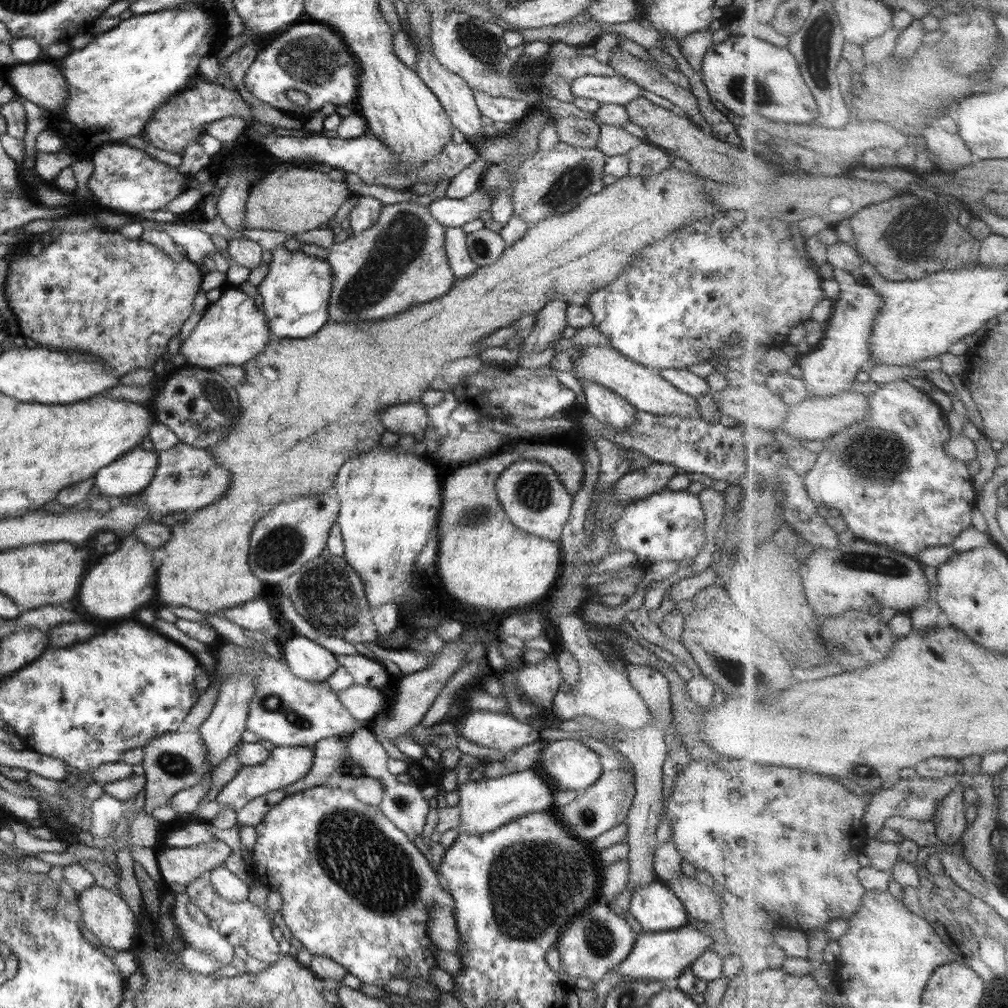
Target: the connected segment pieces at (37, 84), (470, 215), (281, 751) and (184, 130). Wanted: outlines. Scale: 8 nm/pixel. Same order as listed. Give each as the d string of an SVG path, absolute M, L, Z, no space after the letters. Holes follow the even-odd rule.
M16 64L4 68L3 72L18 97L34 102L51 114L68 104L69 84L53 64Z
M478 189L462 200L444 197L434 200L427 206L431 215L447 227L462 227L480 216L484 210L490 211L495 198Z
M275 747L271 750L266 762L254 766L243 766L238 771L238 774L220 789L215 800L219 805L233 808L238 812L243 806L246 806L248 802L252 802L258 796L268 794L268 792L272 792L273 790L281 790L281 788L290 786L294 782L298 782L298 780L304 778L311 769L313 758L313 747Z
M200 76L188 88L173 94L160 108L156 109L143 128L141 136L160 150L182 154L188 144L197 142L197 138L202 133L206 133L205 124L226 116L241 116L248 126L254 122L255 117L253 108L238 91L227 89L215 81L206 81ZM180 150L183 151L180 152Z

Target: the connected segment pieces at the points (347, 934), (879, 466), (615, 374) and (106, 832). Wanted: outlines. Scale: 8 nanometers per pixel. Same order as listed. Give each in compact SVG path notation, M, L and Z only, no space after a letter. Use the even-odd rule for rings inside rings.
M318 785L302 792L286 795L284 799L280 799L278 804L275 804L268 812L264 813L264 816L265 819L255 826L257 839L251 852L254 855L252 875L253 878L258 878L258 883L278 892L282 896L282 909L278 912L282 915L292 935L300 940L310 954L334 960L334 962L343 966L348 973L357 976L362 984L370 984L370 986L385 988L386 982L392 980L392 978L406 980L417 978L422 982L432 982L429 974L432 968L438 967L436 957L439 949L438 946L432 944L432 940L427 934L426 923L428 923L428 920L426 919L428 919L430 909L436 906L434 892L440 889L440 884L443 884L443 882L436 878L436 872L432 869L432 865L430 865L426 856L408 838L408 835L402 832L380 810L380 807L362 802L352 790Z
M896 380L890 384L881 384L880 389L875 393L869 394L870 402L872 402L872 413L868 419L864 419L862 423L858 423L854 427L850 427L833 438L826 441L826 450L821 453L818 465L806 476L807 489L811 497L818 502L818 504L837 508L842 512L846 518L849 528L853 531L858 539L864 539L872 543L879 543L880 545L890 546L892 549L897 549L900 552L909 554L910 556L917 557L926 548L934 546L951 547L956 543L956 540L962 536L962 532L966 532L966 527L973 526L973 512L977 508L977 500L979 499L976 493L976 485L974 485L974 476L970 472L970 466L962 460L956 460L952 456L948 456L944 444L952 439L952 429L948 427L947 412L942 409L938 402L934 401L928 394L925 394L912 386L906 380ZM911 414L914 418L915 426L908 426L904 415Z
M576 345L575 347L584 348L584 354L573 362L572 372L575 376L586 377L599 382L604 388L618 394L637 410L655 416L701 419L697 400L675 388L658 372L630 360L612 346Z
M105 794L91 802L90 834L93 838L106 838L118 828L122 820L124 802Z

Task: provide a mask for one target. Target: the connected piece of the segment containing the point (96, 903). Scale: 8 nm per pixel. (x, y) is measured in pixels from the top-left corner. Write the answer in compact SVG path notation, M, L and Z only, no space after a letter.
M93 885L79 892L77 899L82 914L83 925L94 934L100 943L116 951L129 951L134 943L134 935L138 928L136 914L116 892Z

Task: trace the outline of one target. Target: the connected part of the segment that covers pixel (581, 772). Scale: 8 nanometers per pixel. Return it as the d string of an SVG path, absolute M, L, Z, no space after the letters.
M576 739L546 741L537 764L532 768L538 771L556 791L577 790L582 792L592 786L603 773L598 754Z

